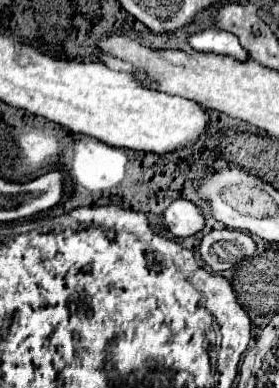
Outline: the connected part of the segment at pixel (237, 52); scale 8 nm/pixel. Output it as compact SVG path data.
M218 28L202 30L202 32L194 34L194 36L190 36L188 44L194 50L232 56L238 62L248 62L248 58L250 58L248 50L244 50L244 46L240 44L240 40L234 34L230 34L226 30L218 30Z

